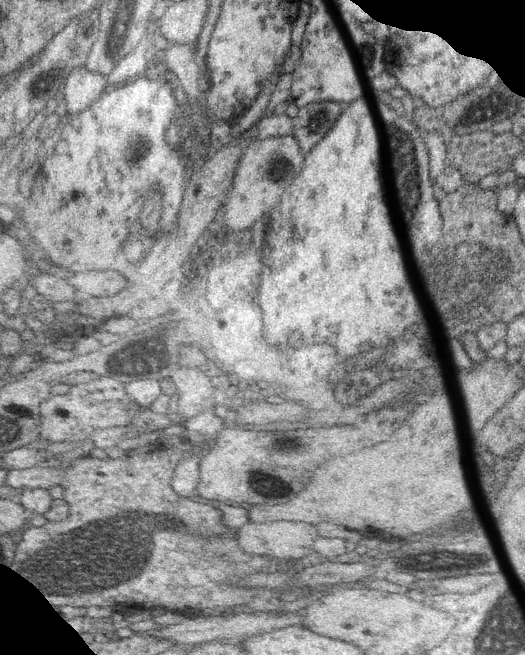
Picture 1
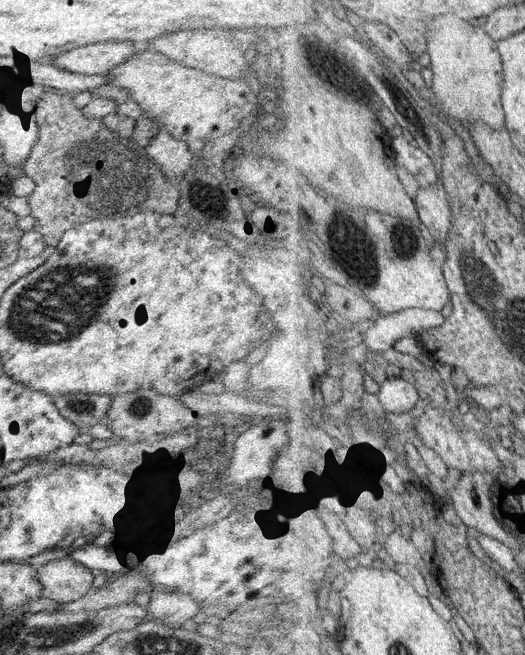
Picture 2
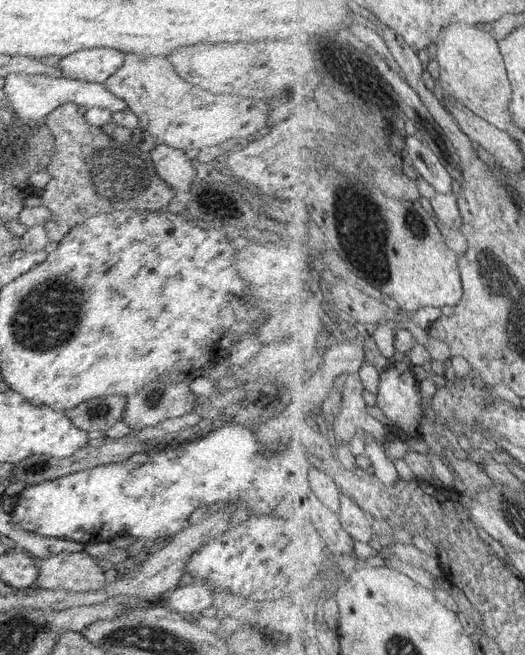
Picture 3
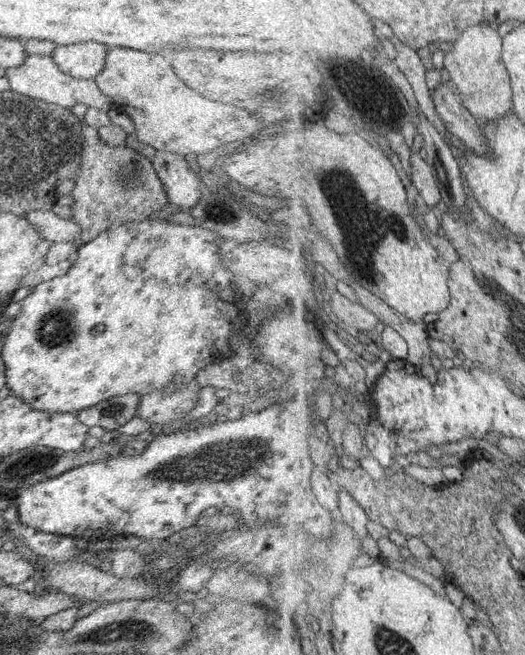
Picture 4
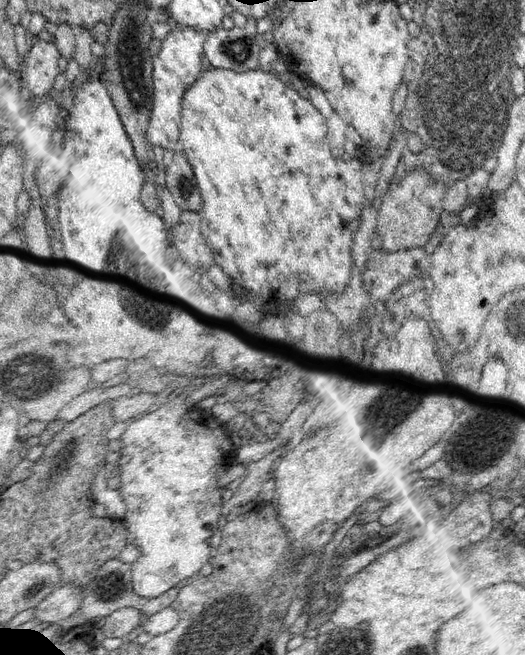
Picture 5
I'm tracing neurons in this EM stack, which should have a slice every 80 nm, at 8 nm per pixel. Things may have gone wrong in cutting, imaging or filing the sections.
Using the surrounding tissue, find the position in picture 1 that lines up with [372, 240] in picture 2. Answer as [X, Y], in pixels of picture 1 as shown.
[286, 472]

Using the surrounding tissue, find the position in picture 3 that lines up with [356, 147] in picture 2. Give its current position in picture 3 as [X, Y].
[364, 140]

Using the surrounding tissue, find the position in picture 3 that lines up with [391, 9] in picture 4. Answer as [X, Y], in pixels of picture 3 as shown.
[391, 3]

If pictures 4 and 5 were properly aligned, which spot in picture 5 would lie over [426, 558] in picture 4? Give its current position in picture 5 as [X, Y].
[22, 473]

